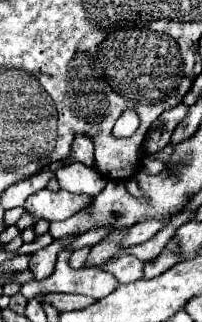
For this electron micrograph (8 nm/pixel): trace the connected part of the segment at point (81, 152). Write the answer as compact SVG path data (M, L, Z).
M79 133L75 137L75 143L73 143L73 155L71 155L71 163L73 161L81 161L85 165L93 165L93 139L85 133Z

